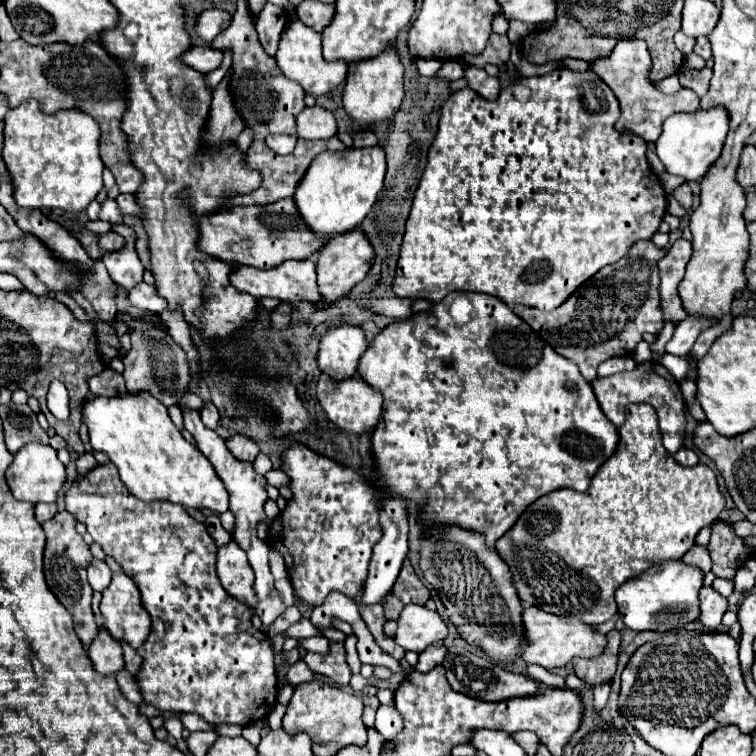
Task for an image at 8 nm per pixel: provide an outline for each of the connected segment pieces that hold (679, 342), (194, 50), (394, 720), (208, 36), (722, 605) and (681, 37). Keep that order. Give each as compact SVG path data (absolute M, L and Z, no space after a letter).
M688 316L686 320L682 320L682 324L676 326L672 340L666 344L666 352L674 354L674 356L682 356L684 352L688 352L692 348L698 334L716 322L718 320L708 320L704 316Z
M192 46L180 56L180 62L206 74L222 64L222 54L218 50L212 50L210 46Z
M380 706L376 712L376 730L386 738L394 740L402 730L402 716L394 706Z
M208 8L208 10L202 10L202 12L198 14L194 32L196 32L196 36L200 36L204 42L212 42L224 28L228 28L230 20L232 20L230 12L220 10L220 8Z
M710 586L700 588L700 616L698 622L706 628L718 628L722 614L728 610L728 600L714 592Z
M680 30L680 32L676 32L674 42L676 42L676 48L678 48L682 54L690 54L690 52L692 52L692 48L694 48L694 38L686 36L682 30Z

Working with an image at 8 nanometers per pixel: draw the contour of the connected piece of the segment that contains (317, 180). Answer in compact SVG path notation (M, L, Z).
M380 146L322 152L316 156L316 160L312 160L308 174L304 180L300 180L300 188L296 188L294 204L300 212L300 218L304 218L308 228L324 242L358 228L372 210L378 192L382 190L384 172L386 160Z

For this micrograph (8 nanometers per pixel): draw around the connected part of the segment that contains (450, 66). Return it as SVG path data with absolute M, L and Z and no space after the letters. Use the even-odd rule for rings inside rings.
M446 60L442 64L442 68L436 72L436 78L440 78L440 80L458 80L462 76L464 76L464 68L456 60Z

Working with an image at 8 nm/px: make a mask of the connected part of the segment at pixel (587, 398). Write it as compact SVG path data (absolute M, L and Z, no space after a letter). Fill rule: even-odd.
M450 292L444 300L432 304L432 308L428 308L426 312L418 312L406 320L396 320L396 322L388 324L386 328L382 328L376 334L372 346L362 354L362 358L358 362L358 374L366 380L366 384L380 390L382 398L384 398L382 420L378 422L378 426L372 432L372 456L376 456L376 472L380 472L380 476L372 476L372 480L368 480L366 476L362 476L362 472L346 468L346 466L338 464L336 460L326 458L326 456L310 450L308 446L304 446L300 442L292 444L282 456L282 472L290 478L288 486L292 490L292 498L288 500L286 508L270 524L266 544L280 550L280 554L284 556L284 562L286 562L290 582L292 582L298 598L302 602L308 602L310 606L320 606L332 590L342 592L344 596L352 598L354 602L358 600L362 586L364 586L364 580L368 576L368 564L372 558L372 548L382 536L382 528L380 528L380 520L378 520L380 508L382 508L380 506L382 496L400 496L408 504L408 508L412 506L412 510L414 510L412 514L414 514L416 522L422 526L428 526L428 528L458 526L462 530L482 534L486 538L488 546L494 546L496 540L502 538L516 524L518 516L540 496L544 496L552 490L558 490L558 488L572 488L572 490L584 492L590 486L590 480L596 474L596 470L616 450L616 444L618 444L616 426L612 426L612 422L602 416L602 410L600 410L598 400L592 392L592 386L582 378L578 366L572 364L572 360L566 360L564 356L556 354L544 340L534 336L532 328L524 320L520 320L520 316L516 316L508 308L508 304L496 300L496 296L468 292L466 296L474 304L472 320L464 326L454 326L452 324L454 320L450 318L448 308L458 294L462 294L462 292Z

